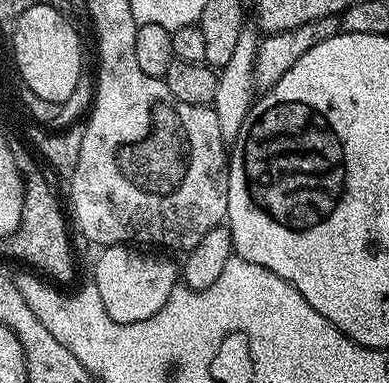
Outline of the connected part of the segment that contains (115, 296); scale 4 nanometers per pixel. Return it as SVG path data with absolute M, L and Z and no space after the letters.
M106 245L99 250L100 258L92 269L91 280L98 287L98 295L102 295L102 307L110 319L123 325L145 321L162 309L166 299L170 299L172 290L178 285L178 265L171 261L171 256L160 251L145 251L140 247L126 245Z

